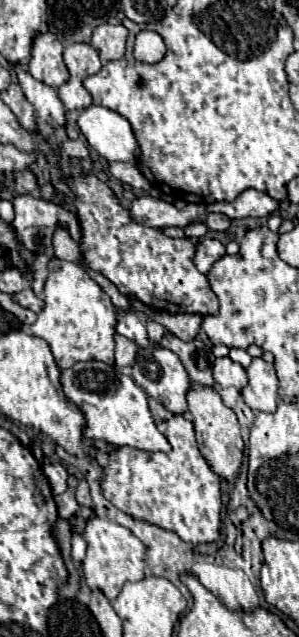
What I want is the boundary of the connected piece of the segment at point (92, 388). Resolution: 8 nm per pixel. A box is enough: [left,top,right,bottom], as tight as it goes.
[61,360,171,452]

